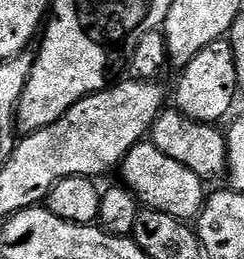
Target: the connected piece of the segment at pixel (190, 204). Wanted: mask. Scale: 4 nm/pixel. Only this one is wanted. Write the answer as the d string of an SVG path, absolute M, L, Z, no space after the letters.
M145 140L130 148L130 152L119 167L118 174L124 177L121 178L123 185L132 191L141 207L166 212L166 216L174 216L187 223L199 219L200 213L204 211L205 179L195 175L184 164L166 156L165 152L160 152L151 141Z

